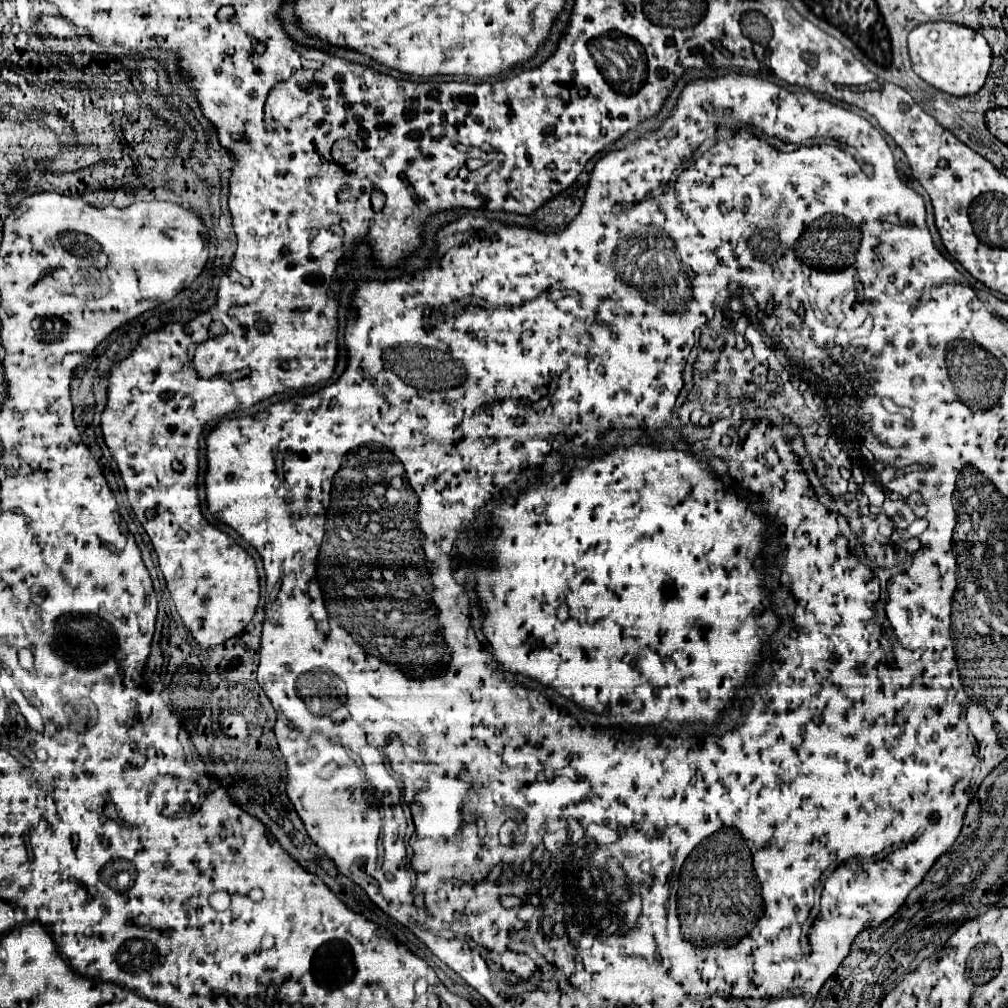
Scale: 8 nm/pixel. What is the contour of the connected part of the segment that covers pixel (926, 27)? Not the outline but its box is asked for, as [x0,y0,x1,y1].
[909,21,993,97]

